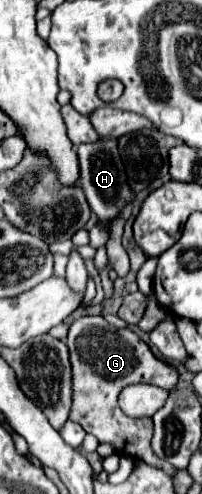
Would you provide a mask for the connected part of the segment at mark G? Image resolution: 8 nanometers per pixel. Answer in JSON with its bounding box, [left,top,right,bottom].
[68,316,178,476]

